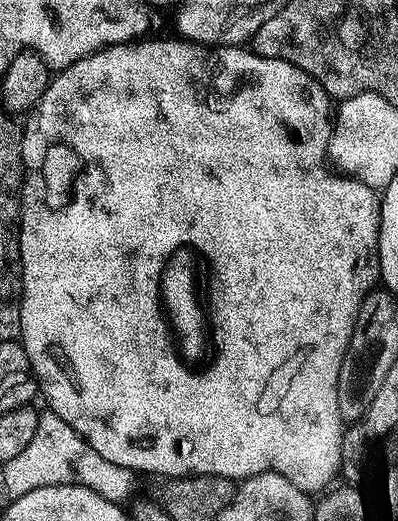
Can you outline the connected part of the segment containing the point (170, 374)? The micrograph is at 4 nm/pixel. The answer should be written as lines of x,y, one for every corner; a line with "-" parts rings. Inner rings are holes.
136,39
123,45
106,45
97,53
78,59
70,67
59,70
49,80
48,89
27,118
28,125
23,126
24,183
20,187
20,220
18,222
21,264
19,340
24,346
28,362
32,365
32,375
36,378
39,392
42,397
44,393
49,407
52,408
49,410
55,417
66,422
87,445
94,447
94,451
98,451
102,459
110,459
110,463
118,467
126,467
137,474
161,473
161,478
164,479
193,475
243,479
259,473
277,473
290,479
290,483
294,483
294,487
298,487
303,493
319,494
333,484
331,483
332,476
336,477
341,472
346,429
340,420
338,379
348,344
352,338
356,316
362,307
362,299
366,299
366,295
377,288
380,281
380,197
377,190
363,185
360,181
337,175
335,172
328,173
325,146
316,145
316,109
312,105
304,109
304,93
314,89
313,82
306,71
282,59
259,57
248,47
209,47
183,39
148,40
-
152,249
164,249
164,257
160,257
160,265
164,265
164,305
156,301
160,293
156,293
156,257
152,257

